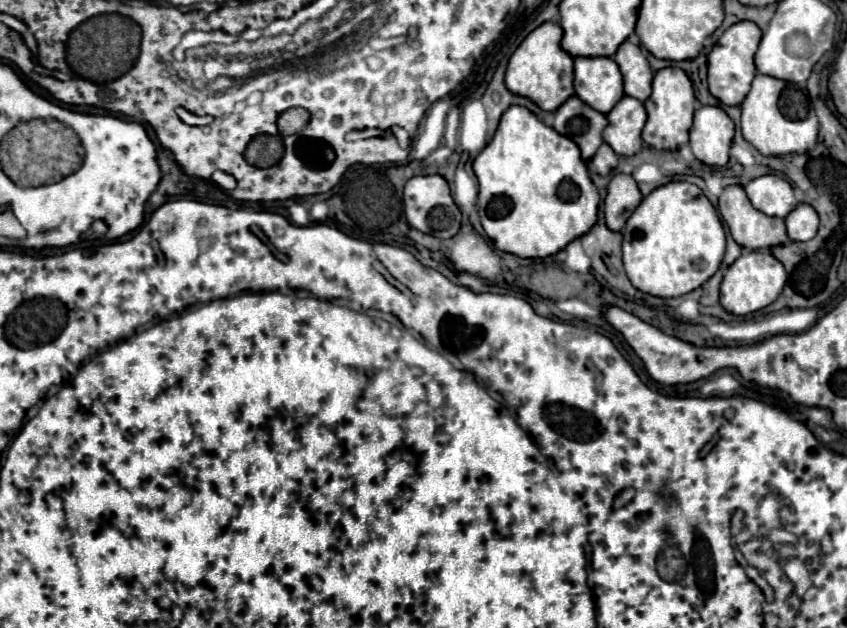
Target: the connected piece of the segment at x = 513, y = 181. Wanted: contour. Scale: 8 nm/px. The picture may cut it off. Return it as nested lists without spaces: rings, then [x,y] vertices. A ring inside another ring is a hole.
[[[512,105],[504,111],[492,141],[474,159],[474,173],[478,177],[478,215],[486,235],[500,251],[530,259],[548,257],[564,249],[572,239],[588,233],[596,223],[600,195],[580,157],[578,145],[544,125],[526,107]]]

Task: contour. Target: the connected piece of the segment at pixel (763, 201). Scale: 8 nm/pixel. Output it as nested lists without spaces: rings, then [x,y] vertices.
[[[762,175],[752,179],[744,189],[752,205],[772,217],[784,219],[798,205],[792,185],[778,175]]]

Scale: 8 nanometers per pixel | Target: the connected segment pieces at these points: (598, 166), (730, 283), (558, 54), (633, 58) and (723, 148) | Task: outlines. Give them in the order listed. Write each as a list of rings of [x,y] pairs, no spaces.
[[[602,143],[598,153],[592,157],[592,165],[598,175],[610,175],[618,165],[618,155],[612,151],[610,145]]]
[[[746,251],[728,267],[728,273],[720,283],[720,303],[734,315],[754,313],[770,305],[782,293],[786,279],[788,275],[784,271],[784,265],[776,257],[772,257],[770,251]]]
[[[542,23],[536,27],[512,53],[506,69],[506,87],[522,97],[532,99],[544,111],[556,111],[568,97],[574,95],[572,87],[572,65],[574,59],[560,45],[562,27],[558,23]]]
[[[624,41],[618,47],[614,61],[618,63],[624,75],[624,95],[634,97],[638,101],[646,101],[650,97],[650,83],[654,71],[650,69],[650,63],[644,57],[642,49],[630,41]]]
[[[704,105],[694,113],[690,147],[696,159],[706,165],[726,165],[734,137],[734,123],[720,107]]]

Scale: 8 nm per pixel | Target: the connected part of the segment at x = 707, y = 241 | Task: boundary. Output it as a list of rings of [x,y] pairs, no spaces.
[[[670,181],[642,199],[622,229],[624,269],[632,285],[656,297],[680,297],[706,283],[720,267],[726,235],[708,197],[688,181]]]

